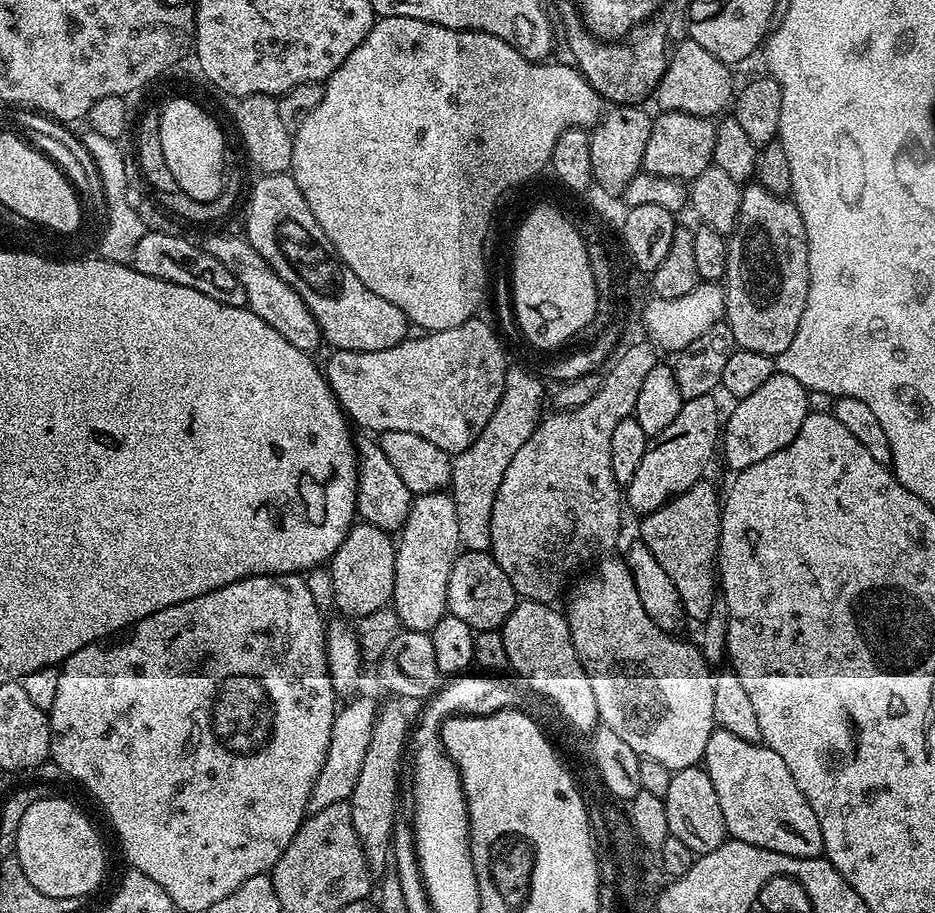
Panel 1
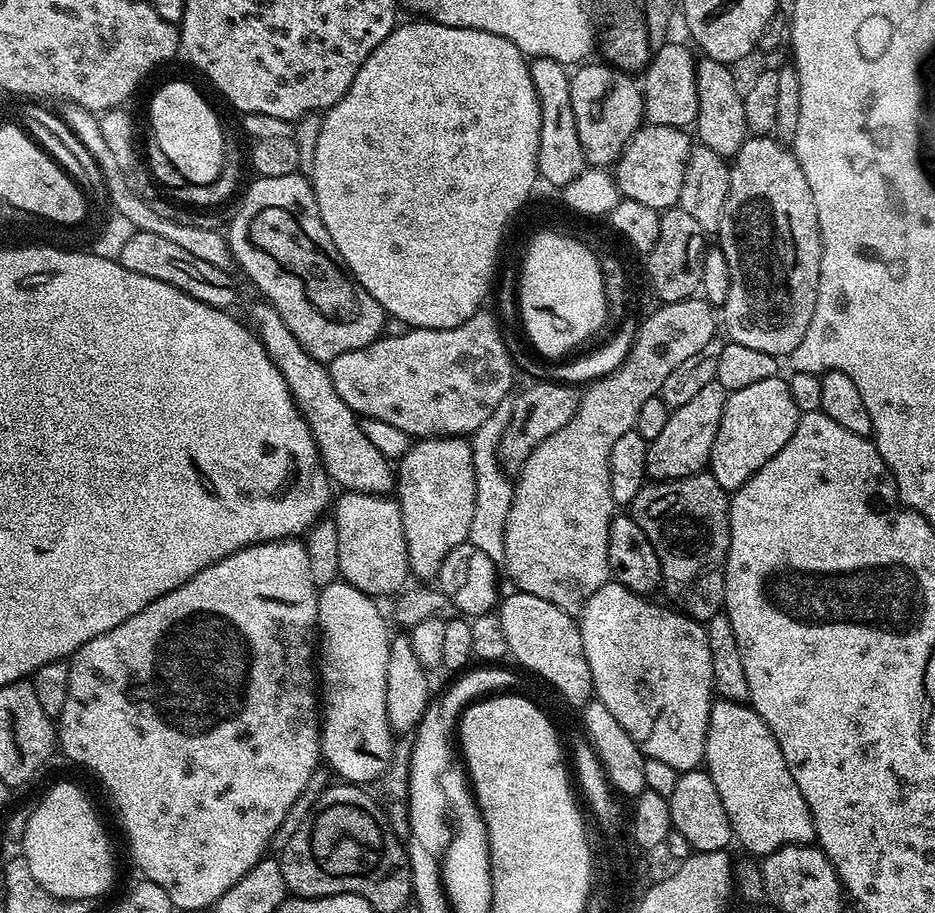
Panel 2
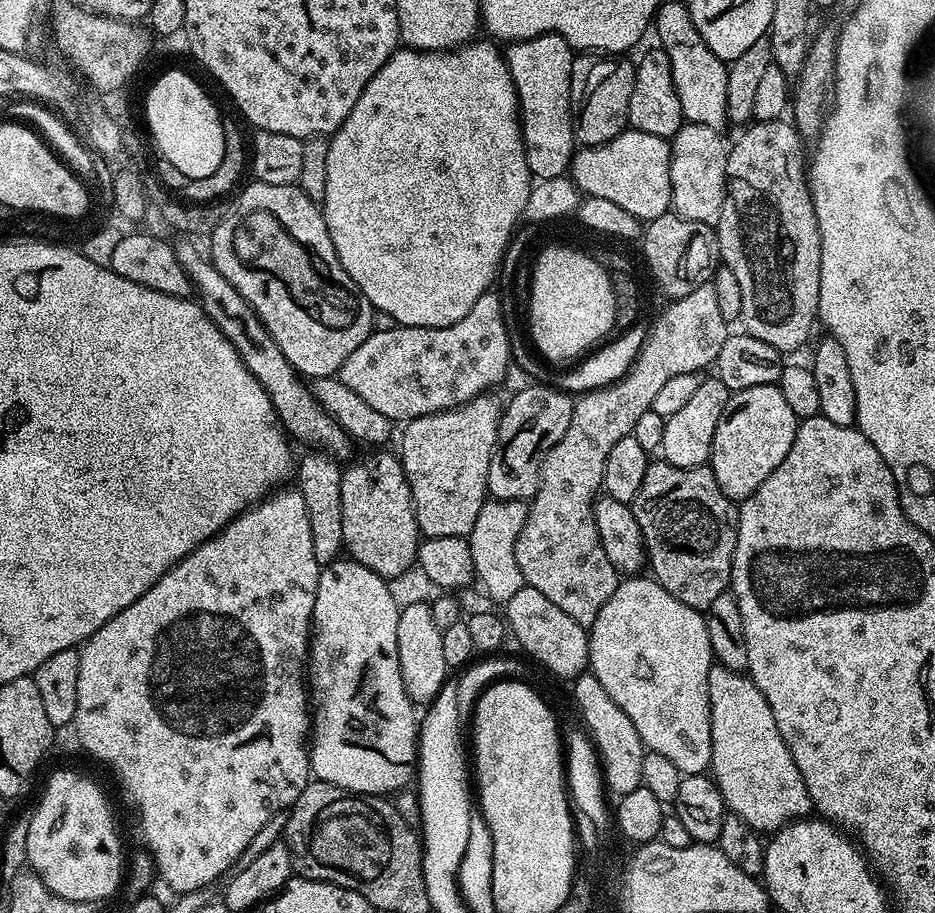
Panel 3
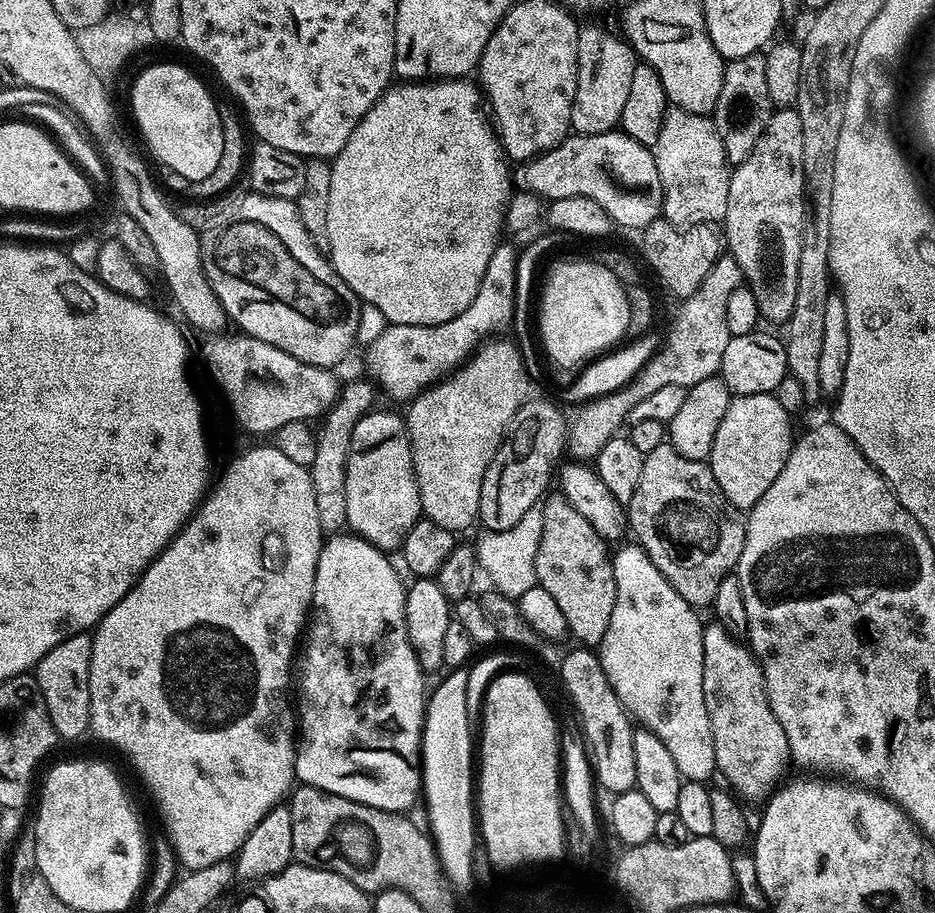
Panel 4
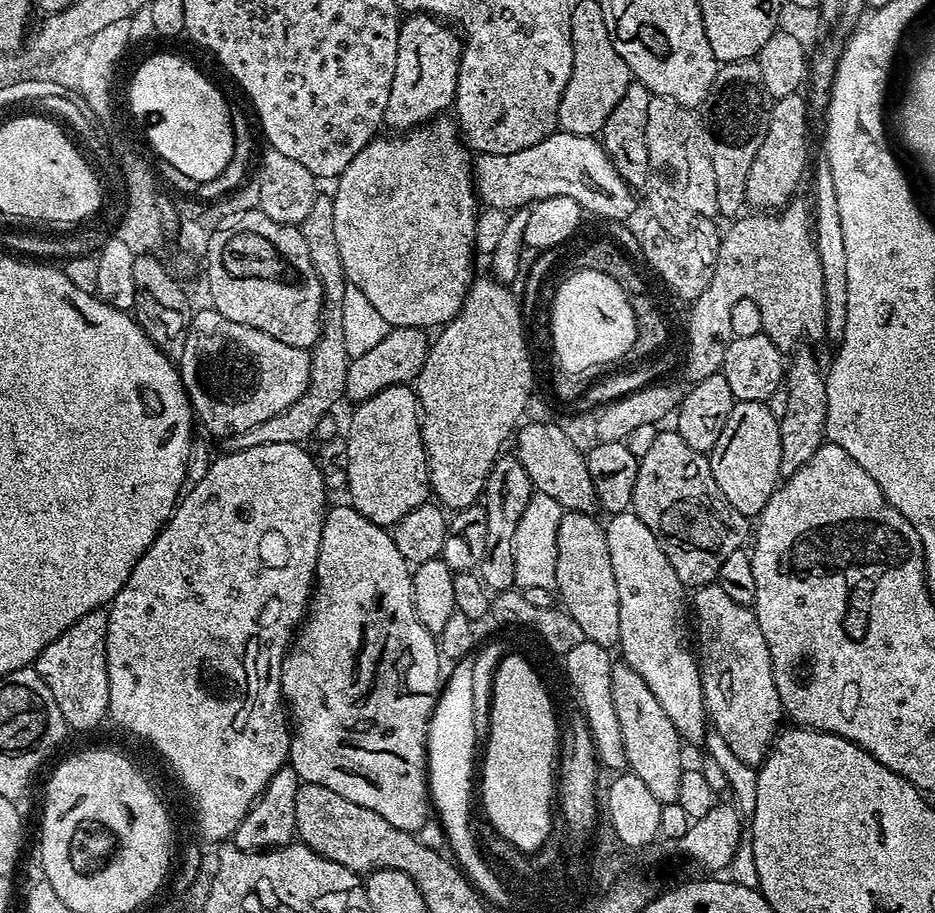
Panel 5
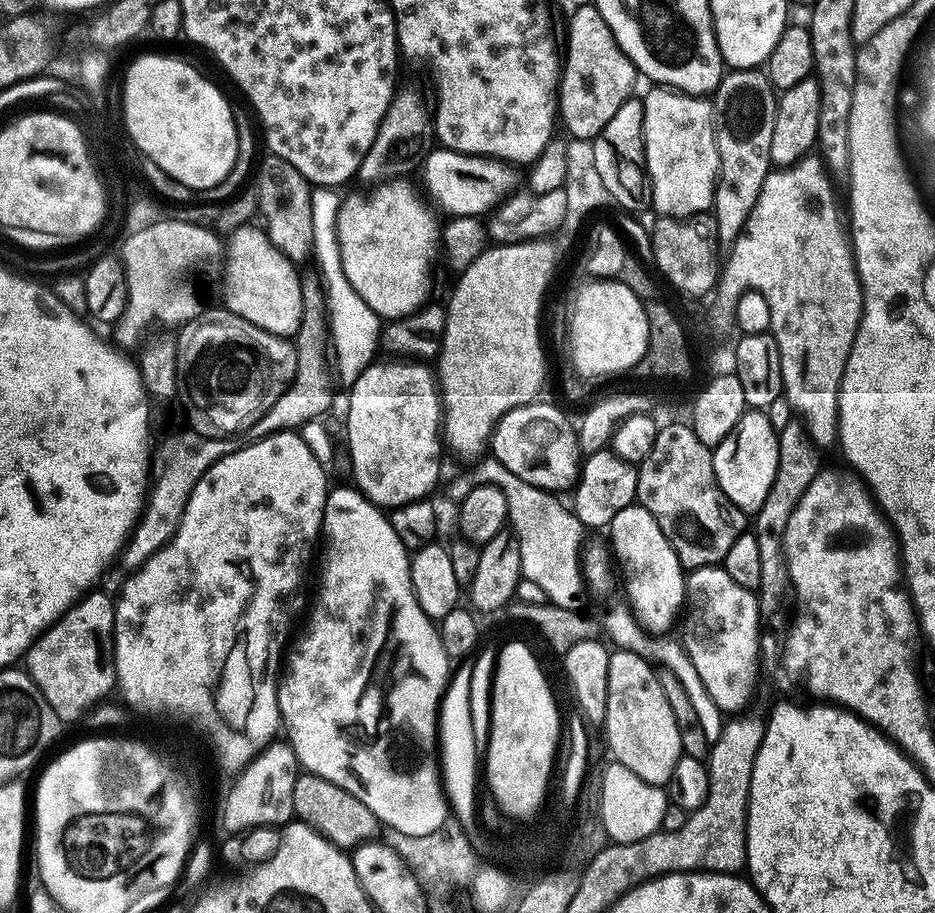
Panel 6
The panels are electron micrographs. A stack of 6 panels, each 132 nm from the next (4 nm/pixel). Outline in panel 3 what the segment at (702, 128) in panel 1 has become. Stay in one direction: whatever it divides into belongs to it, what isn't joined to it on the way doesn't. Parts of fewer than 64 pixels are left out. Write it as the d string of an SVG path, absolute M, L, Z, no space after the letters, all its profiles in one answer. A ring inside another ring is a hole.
M625 130L605 144L581 147L572 157L570 179L585 197L597 196L606 198L606 202L618 202L622 210L647 222L672 208L671 162L672 149L665 137Z

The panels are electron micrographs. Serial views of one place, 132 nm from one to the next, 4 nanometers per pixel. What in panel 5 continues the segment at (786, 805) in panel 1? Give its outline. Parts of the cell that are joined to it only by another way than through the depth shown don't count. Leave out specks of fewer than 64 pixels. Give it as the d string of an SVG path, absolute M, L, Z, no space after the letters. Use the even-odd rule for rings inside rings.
M718 582L704 584L700 588L695 589L690 596L690 612L696 615L696 632L694 628L694 640L700 643L700 652L698 648L698 663L700 666L700 685L704 691L704 708L708 711L708 719L711 727L718 734L722 734L722 738L726 740L726 746L730 746L730 750L734 754L734 758L738 758L746 766L759 766L763 764L769 752L774 747L774 741L781 731L782 725L780 720L784 716L784 707L778 698L778 686L774 686L774 670L770 662L770 650L766 646L766 638L762 638L762 630L756 621L755 611L749 605L734 602L726 590L722 590L722 586Z

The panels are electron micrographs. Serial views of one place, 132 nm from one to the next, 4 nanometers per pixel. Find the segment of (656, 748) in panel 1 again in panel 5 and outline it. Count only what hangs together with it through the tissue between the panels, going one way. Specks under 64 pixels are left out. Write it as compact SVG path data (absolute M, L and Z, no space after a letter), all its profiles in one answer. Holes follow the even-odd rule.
M629 510L615 513L607 521L604 533L606 546L610 550L610 566L614 566L614 582L618 582L618 622L620 623L620 643L623 663L629 664L642 676L642 682L650 688L650 694L658 700L658 706L666 712L666 718L674 722L681 741L696 744L705 739L710 731L708 711L704 708L704 691L700 685L700 666L697 657L688 649L690 632L684 629L684 612L686 616L686 589L684 583L674 574L670 558L658 546L658 538L650 534L650 526L642 522L636 513Z

